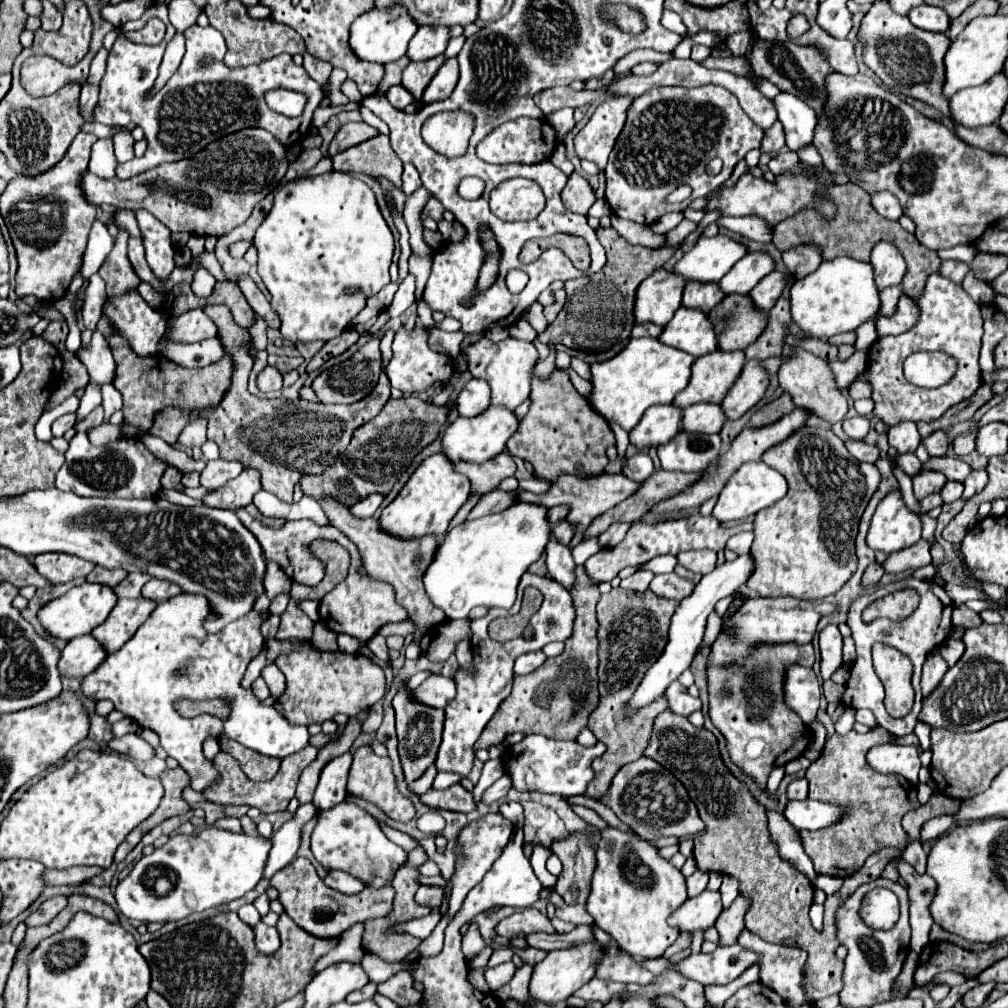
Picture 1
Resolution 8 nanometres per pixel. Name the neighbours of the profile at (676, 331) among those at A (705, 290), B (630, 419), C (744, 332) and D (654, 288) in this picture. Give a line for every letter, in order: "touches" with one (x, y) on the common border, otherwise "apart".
A: touches (694, 308)
B: touches (675, 348)
C: touches (713, 330)
D: touches (671, 317)

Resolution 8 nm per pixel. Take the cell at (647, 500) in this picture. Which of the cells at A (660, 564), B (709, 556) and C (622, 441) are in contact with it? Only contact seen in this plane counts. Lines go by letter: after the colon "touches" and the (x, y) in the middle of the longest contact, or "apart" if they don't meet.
A: apart
B: apart
C: apart

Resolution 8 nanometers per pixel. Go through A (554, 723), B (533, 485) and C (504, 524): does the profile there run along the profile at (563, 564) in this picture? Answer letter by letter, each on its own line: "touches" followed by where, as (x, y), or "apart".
A: touches (574, 577)
B: apart
C: touches (547, 541)

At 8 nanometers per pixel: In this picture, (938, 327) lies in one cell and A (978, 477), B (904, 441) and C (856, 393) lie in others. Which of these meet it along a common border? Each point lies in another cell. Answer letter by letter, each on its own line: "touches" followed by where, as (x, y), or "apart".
A: apart
B: touches (902, 422)
C: touches (869, 384)

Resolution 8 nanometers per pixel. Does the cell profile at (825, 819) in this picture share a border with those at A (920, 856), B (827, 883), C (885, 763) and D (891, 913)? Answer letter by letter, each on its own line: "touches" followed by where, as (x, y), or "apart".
A: apart
B: apart
C: apart
D: apart

